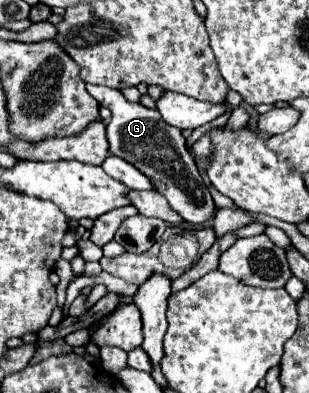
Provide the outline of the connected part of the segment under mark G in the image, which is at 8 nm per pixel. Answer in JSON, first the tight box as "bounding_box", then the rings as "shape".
{"bounding_box":[86,84,214,224],"shape":[[[86,84],[86,90],[90,96],[98,100],[100,106],[106,106],[112,112],[112,118],[106,128],[110,152],[114,156],[124,158],[140,172],[144,172],[152,180],[154,190],[166,196],[170,206],[184,220],[194,224],[206,222],[214,212],[214,200],[198,172],[194,156],[186,146],[186,138],[182,136],[182,130],[166,124],[160,112],[146,108],[140,102],[128,102],[120,90],[108,86],[96,86],[96,84]]]}

